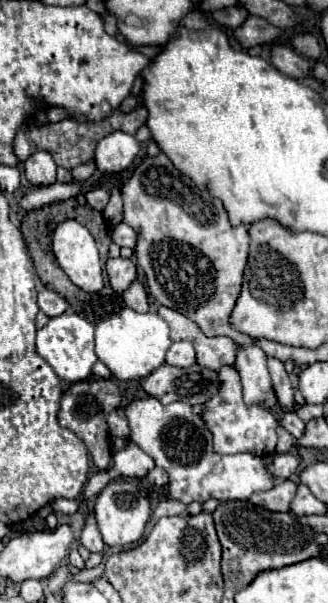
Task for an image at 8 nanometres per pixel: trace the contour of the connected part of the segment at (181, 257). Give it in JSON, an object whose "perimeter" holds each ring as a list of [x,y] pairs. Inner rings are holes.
{"perimeter":[[[165,154],[147,156],[147,158],[135,168],[133,176],[123,184],[121,196],[123,196],[123,204],[125,204],[125,222],[127,222],[131,228],[135,228],[135,232],[137,232],[137,236],[139,236],[139,242],[137,242],[137,246],[135,246],[135,254],[137,254],[137,264],[145,270],[147,284],[149,284],[149,292],[151,292],[151,294],[155,296],[155,300],[161,302],[163,306],[173,308],[173,310],[177,310],[177,312],[189,316],[207,336],[227,336],[227,338],[231,338],[231,340],[239,346],[235,368],[237,368],[239,374],[241,374],[241,382],[243,382],[243,400],[245,400],[247,404],[267,404],[267,406],[275,412],[275,402],[277,402],[277,398],[275,398],[275,392],[273,392],[273,386],[271,386],[271,378],[269,378],[269,372],[267,372],[267,358],[265,358],[265,352],[257,346],[255,338],[251,338],[251,336],[247,336],[247,334],[243,334],[243,332],[239,332],[239,330],[235,330],[235,328],[231,326],[231,322],[229,322],[231,312],[233,312],[233,308],[235,308],[235,304],[237,304],[237,298],[239,298],[239,292],[241,292],[241,278],[243,278],[243,270],[245,270],[245,264],[247,264],[247,248],[249,248],[249,234],[247,234],[247,228],[245,228],[243,224],[233,228],[233,226],[229,224],[229,220],[227,220],[227,212],[225,212],[221,200],[213,198],[207,190],[199,188],[191,178],[187,178],[185,174],[181,174],[181,172],[171,164],[171,160],[169,160]]]}

